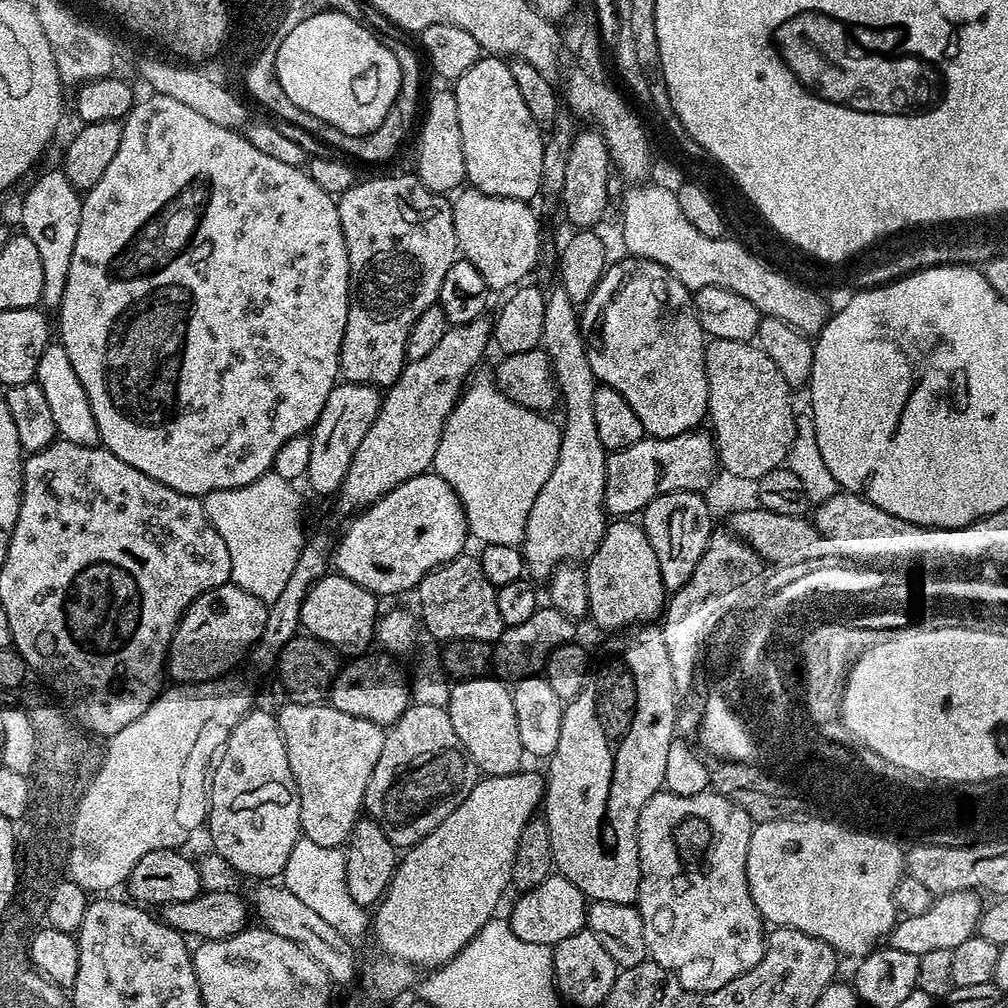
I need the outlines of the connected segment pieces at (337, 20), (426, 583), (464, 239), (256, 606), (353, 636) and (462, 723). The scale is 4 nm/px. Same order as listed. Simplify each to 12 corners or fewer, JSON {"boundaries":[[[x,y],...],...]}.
{"boundaries":[[[324,11],[274,48],[294,106],[350,135],[395,107],[398,58]],[[475,555],[414,589],[437,642],[495,642],[506,627]],[[468,186],[451,206],[457,249],[489,289],[529,279],[540,224],[529,201]],[[234,583],[184,611],[176,684],[223,677],[266,630],[268,605]],[[350,578],[313,584],[300,627],[337,653],[364,654],[377,597]],[[457,680],[446,707],[484,776],[521,771],[512,689]]]}

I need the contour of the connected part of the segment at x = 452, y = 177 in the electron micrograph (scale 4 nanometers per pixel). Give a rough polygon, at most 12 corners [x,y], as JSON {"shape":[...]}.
{"shape":[[455,91],[419,124],[415,175],[432,192],[466,180]]}

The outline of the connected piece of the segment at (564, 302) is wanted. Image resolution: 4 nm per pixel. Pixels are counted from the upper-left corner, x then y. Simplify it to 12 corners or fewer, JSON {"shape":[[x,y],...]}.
{"shape":[[548,288],[540,344],[560,389],[558,462],[522,545],[533,581],[587,562],[608,452],[577,305]]}

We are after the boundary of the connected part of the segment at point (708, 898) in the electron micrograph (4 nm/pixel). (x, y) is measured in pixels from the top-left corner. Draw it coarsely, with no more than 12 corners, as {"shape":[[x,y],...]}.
{"shape":[[713,790],[642,806],[649,957],[758,966],[754,820]]}

